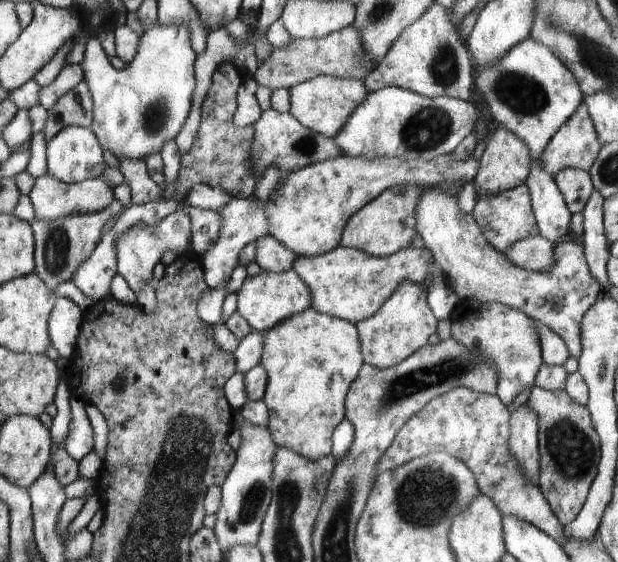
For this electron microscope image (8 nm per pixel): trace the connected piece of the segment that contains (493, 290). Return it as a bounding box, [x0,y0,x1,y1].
[415,186,602,357]

